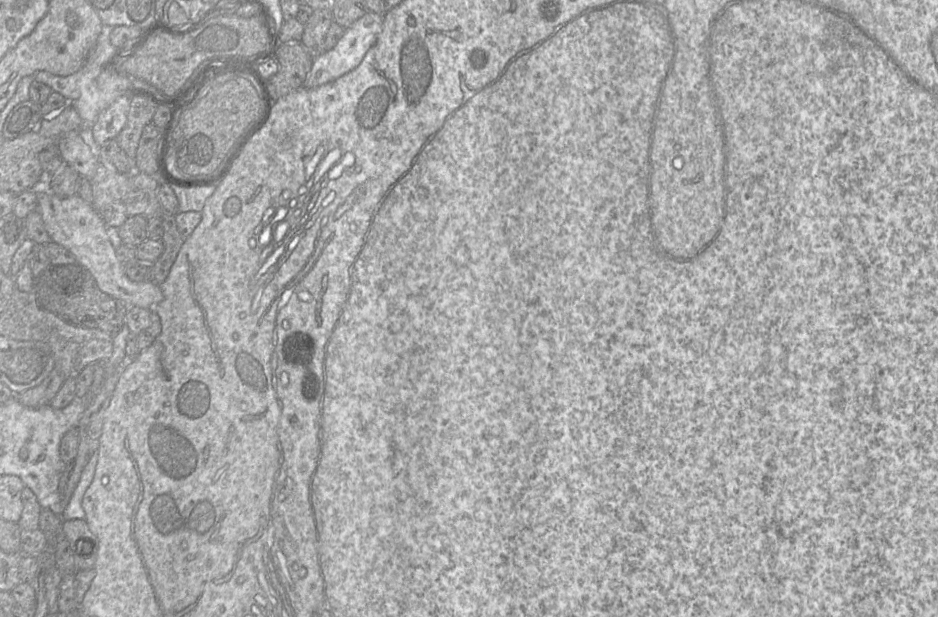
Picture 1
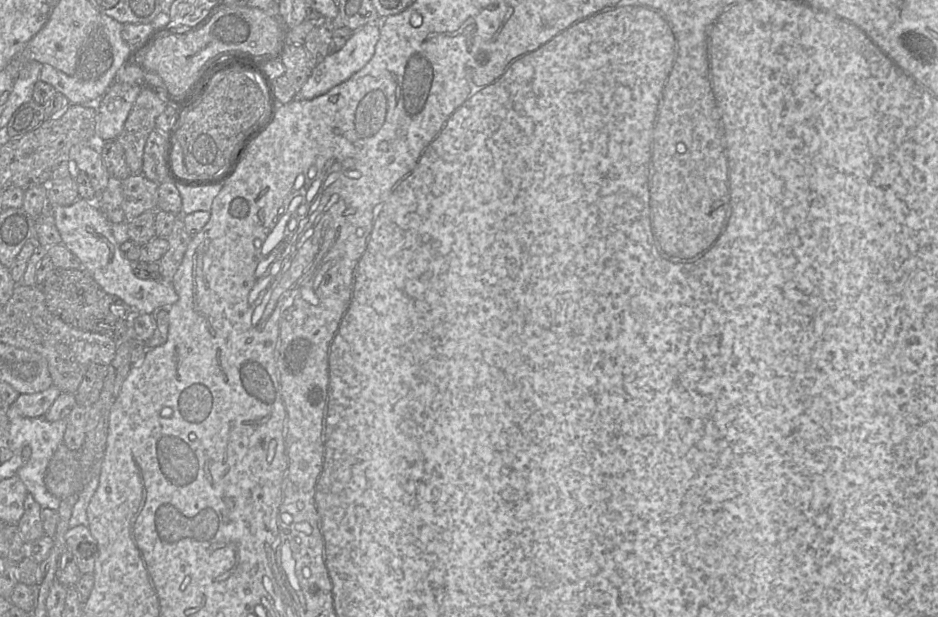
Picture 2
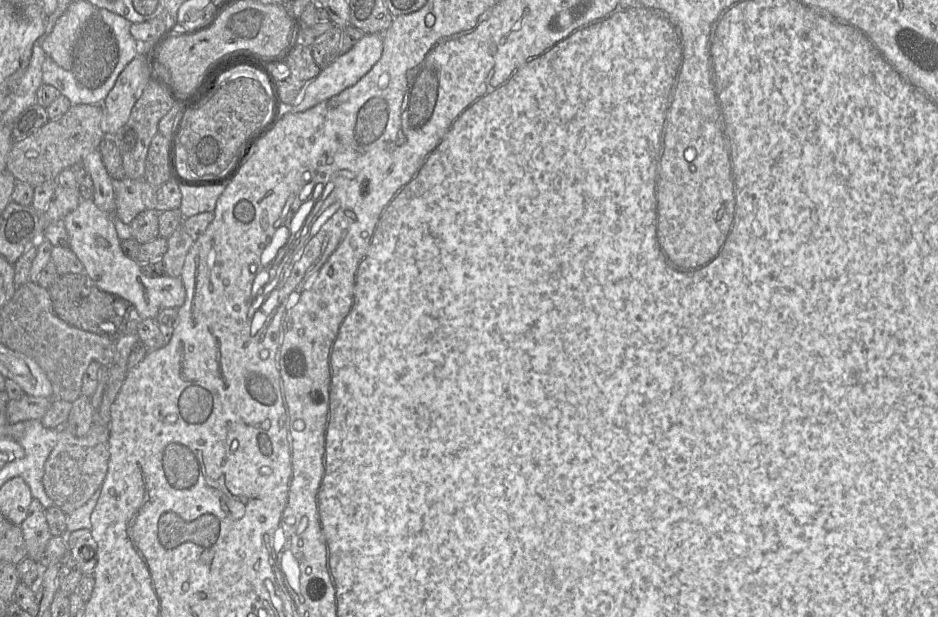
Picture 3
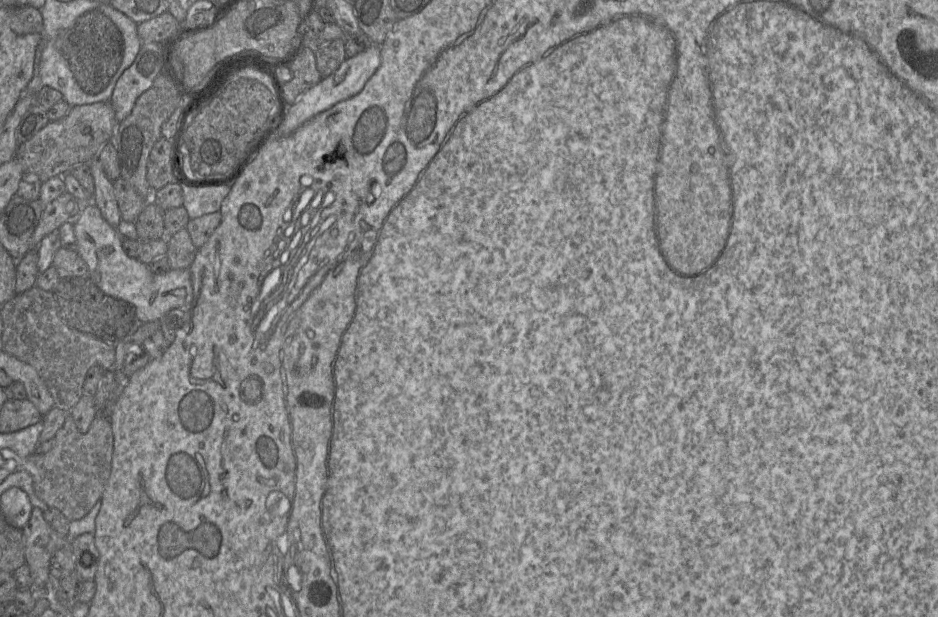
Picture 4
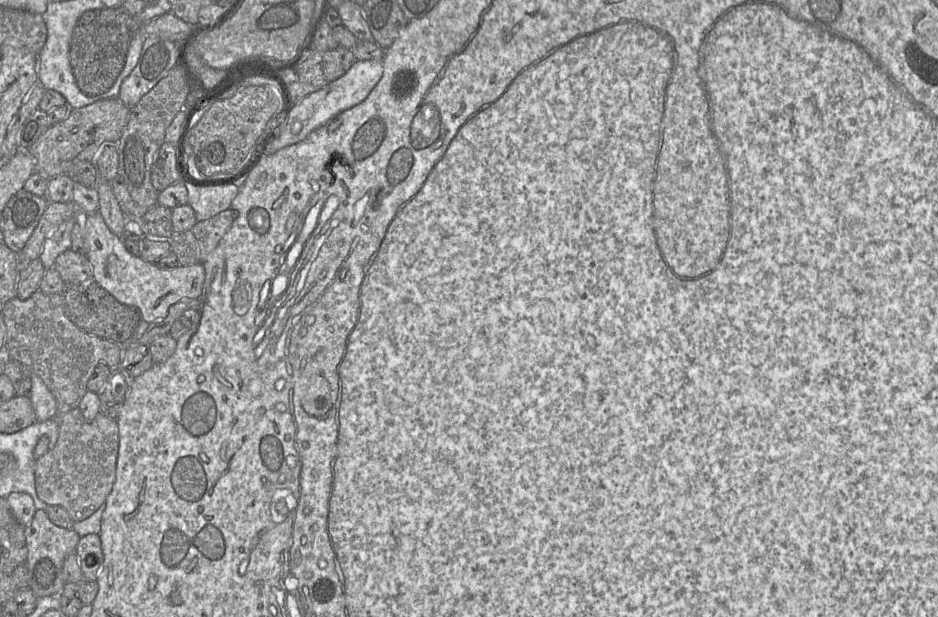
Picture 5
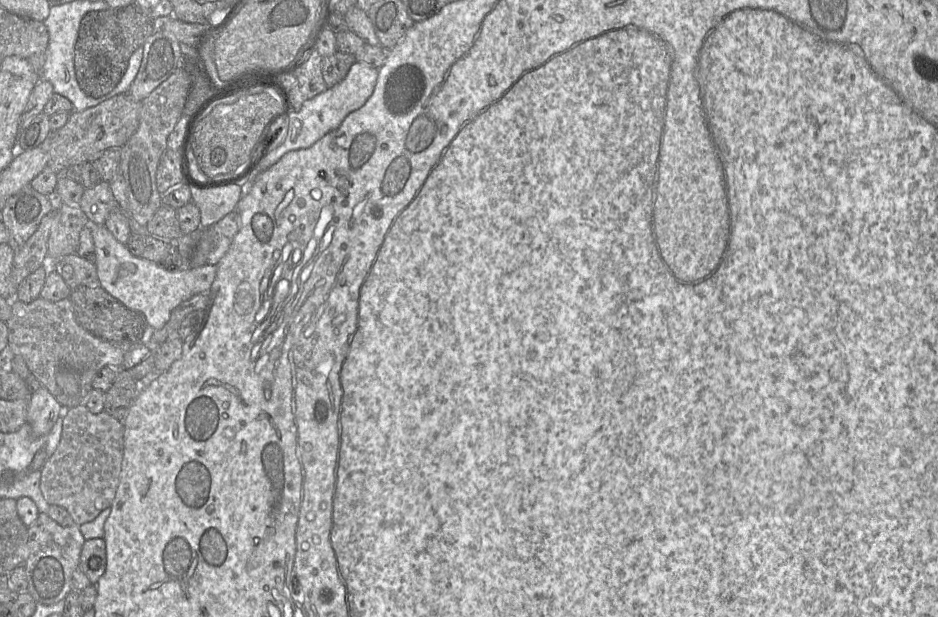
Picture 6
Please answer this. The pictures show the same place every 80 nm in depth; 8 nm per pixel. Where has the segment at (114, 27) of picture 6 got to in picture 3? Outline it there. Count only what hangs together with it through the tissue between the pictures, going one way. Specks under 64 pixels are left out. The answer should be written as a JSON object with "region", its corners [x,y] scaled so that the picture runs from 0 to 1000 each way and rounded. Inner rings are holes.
{"region":[[[106,16],[88,41],[78,75],[76,117],[85,139],[103,144],[112,135],[127,96],[127,76],[116,42],[109,32]]]}

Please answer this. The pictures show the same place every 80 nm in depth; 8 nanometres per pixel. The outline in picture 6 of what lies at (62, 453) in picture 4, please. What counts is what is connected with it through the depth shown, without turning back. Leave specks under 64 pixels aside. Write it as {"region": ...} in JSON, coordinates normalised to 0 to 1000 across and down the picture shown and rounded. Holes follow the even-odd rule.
{"region":[[[82,656],[80,660],[69,663],[66,673],[66,705],[63,721],[60,731],[57,734],[57,737],[49,746],[47,755],[43,762],[43,794],[45,797],[47,809],[53,820],[59,818],[70,825],[82,853],[100,843],[111,825],[115,825],[118,822],[119,814],[123,807],[124,796],[128,780],[129,755],[131,746],[131,728],[132,690],[130,682],[125,681],[124,677],[117,674],[115,669],[111,666],[109,666],[106,671],[98,671],[91,656]]]}

